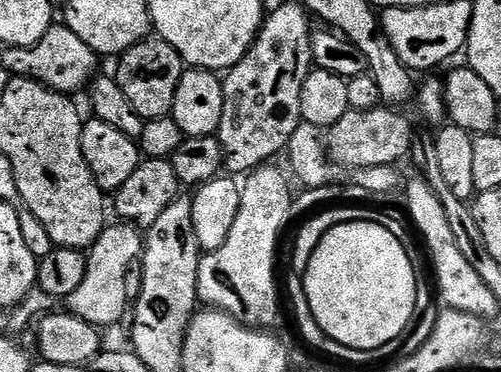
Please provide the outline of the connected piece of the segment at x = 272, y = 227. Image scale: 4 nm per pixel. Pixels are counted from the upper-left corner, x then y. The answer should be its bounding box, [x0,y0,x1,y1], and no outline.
[196,164,292,328]

